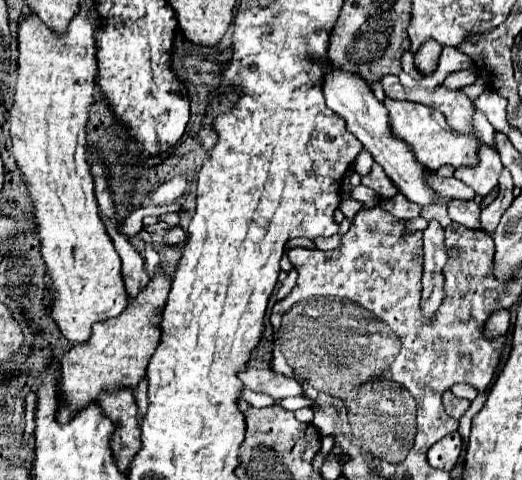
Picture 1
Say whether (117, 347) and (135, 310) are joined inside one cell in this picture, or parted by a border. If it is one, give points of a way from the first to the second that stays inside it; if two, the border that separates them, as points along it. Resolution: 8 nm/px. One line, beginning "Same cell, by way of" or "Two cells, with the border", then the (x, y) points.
Same cell, by way of (129, 330)

